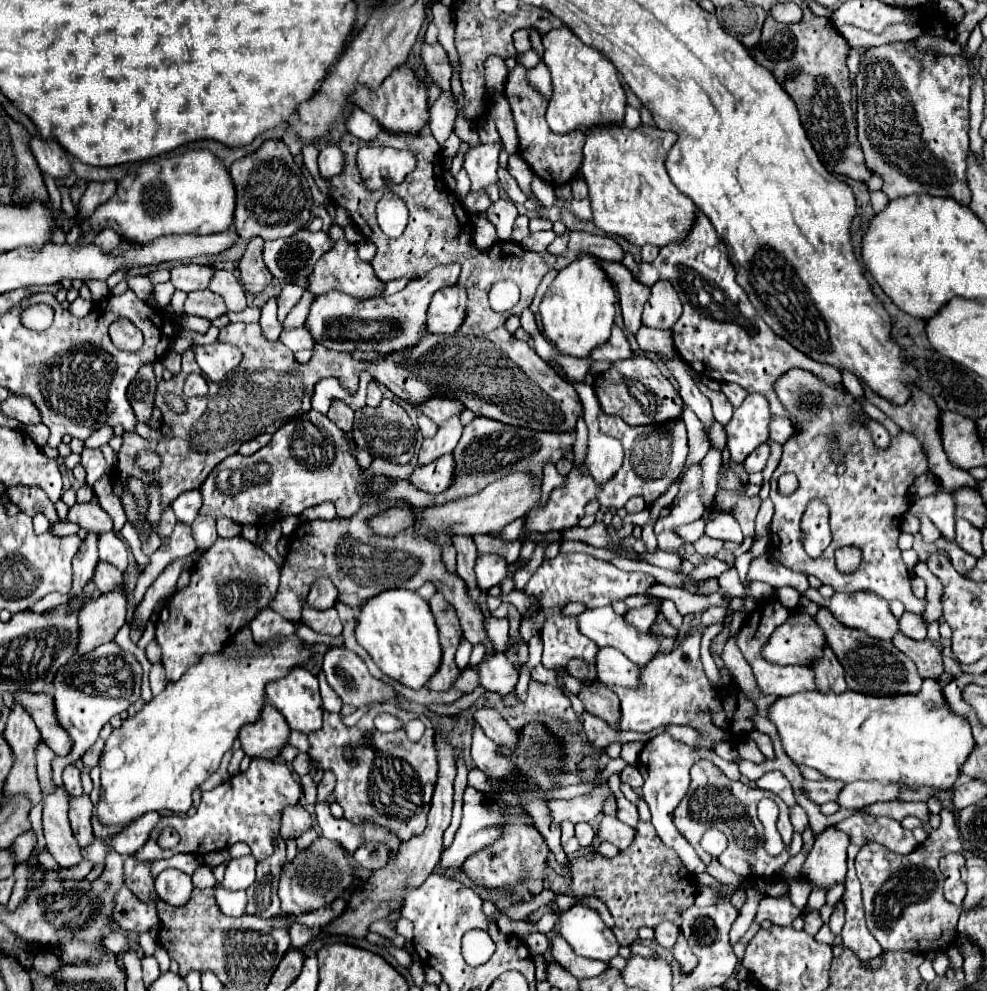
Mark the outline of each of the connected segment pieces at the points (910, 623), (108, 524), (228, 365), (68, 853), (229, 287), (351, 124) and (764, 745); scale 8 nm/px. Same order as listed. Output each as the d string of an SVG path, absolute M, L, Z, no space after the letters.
M904 612L900 618L900 632L912 640L926 640L926 622L920 614Z
M92 500L88 504L74 504L68 510L68 520L78 524L84 530L94 530L98 534L110 532L112 530L112 520L110 516L100 508L98 500Z
M222 342L196 346L194 352L196 352L198 366L206 374L206 378L210 378L212 382L222 382L226 374L234 370L242 360L242 352L238 348L230 344L222 344Z
M54 786L52 794L42 796L42 824L46 848L56 858L58 866L76 866L80 856L80 846L72 834L68 822L68 794L62 786Z
M214 270L214 276L210 280L210 290L224 298L228 312L240 312L242 308L246 308L246 292L232 272Z
M354 110L348 118L348 130L350 134L354 134L356 138L370 142L374 140L384 128L374 120L374 116L368 116L364 110Z
M752 730L748 736L758 744L758 748L764 752L764 756L766 756L768 760L776 758L774 748L772 748L772 740L770 740L770 736L768 736L768 734L762 734L762 732L758 732L758 730Z

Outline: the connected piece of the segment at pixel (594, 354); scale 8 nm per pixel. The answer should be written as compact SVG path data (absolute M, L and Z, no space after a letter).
M614 324L612 326L612 336L608 342L604 342L602 346L598 346L598 350L590 352L590 358L600 362L600 360L608 360L608 362L616 362L616 360L624 360L632 354L632 348L624 336L624 332Z

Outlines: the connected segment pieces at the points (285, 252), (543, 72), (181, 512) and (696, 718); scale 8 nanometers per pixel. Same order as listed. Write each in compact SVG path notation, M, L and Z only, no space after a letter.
M308 228L298 230L288 238L266 240L262 258L266 268L286 282L304 284L316 260L330 250L332 242L326 232L310 232Z
M538 64L536 68L532 68L528 78L534 88L538 88L546 98L550 98L550 72L544 64Z
M190 490L190 492L184 492L184 494L180 494L172 504L172 510L174 510L174 514L176 514L176 518L178 518L178 522L182 522L182 524L192 524L194 522L194 518L196 518L196 514L200 512L200 506L202 506L202 496L200 496L200 492L198 490Z
M702 634L686 636L674 652L662 654L650 660L640 668L640 680L636 688L618 688L620 698L620 720L618 730L634 730L634 732L650 732L664 724L686 724L700 730L702 738L694 744L694 748L712 748L718 740L730 740L732 728L740 724L740 740L752 728L752 716L756 712L754 704L730 682L730 672L720 670L722 686L730 684L730 688L722 688L720 692L712 690L700 662L700 638Z

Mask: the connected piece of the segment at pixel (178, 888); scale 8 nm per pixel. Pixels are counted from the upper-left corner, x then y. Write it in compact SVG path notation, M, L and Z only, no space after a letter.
M176 868L162 870L154 882L156 882L156 894L164 902L172 906L182 906L188 902L192 892L192 880L182 870L176 870Z

